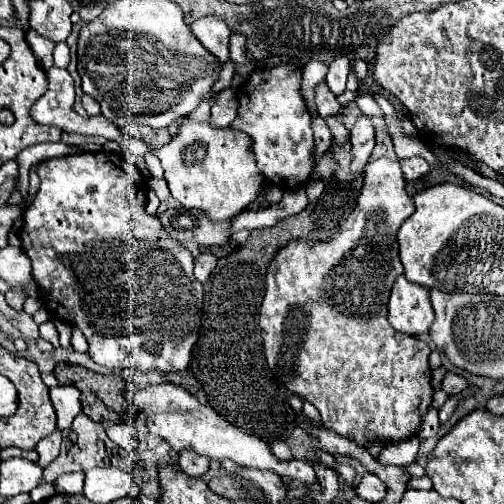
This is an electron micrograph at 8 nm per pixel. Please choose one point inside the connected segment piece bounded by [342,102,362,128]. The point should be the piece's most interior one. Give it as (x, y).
(351, 112)

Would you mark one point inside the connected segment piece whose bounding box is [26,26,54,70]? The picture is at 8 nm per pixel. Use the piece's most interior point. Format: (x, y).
(42, 47)

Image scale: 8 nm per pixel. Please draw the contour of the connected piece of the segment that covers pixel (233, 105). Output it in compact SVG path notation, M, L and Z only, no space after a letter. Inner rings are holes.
M226 88L218 94L216 104L212 106L212 116L210 122L218 124L218 128L222 126L230 126L238 116L238 100L236 100L236 92Z

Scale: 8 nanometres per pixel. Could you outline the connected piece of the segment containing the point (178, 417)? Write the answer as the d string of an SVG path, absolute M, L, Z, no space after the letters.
M162 384L162 386L150 386L146 390L138 390L136 386L130 386L128 400L140 412L146 414L148 430L152 434L168 440L176 452L180 452L184 448L192 448L194 452L204 454L212 460L230 458L232 462L236 462L240 466L254 466L254 468L272 470L272 472L280 474L282 478L292 478L292 480L302 482L302 484L314 484L314 480L316 480L314 470L304 460L288 460L288 462L278 460L264 440L256 438L254 434L240 430L238 426L232 426L216 410L200 404L196 400L196 396L186 392L182 386Z

